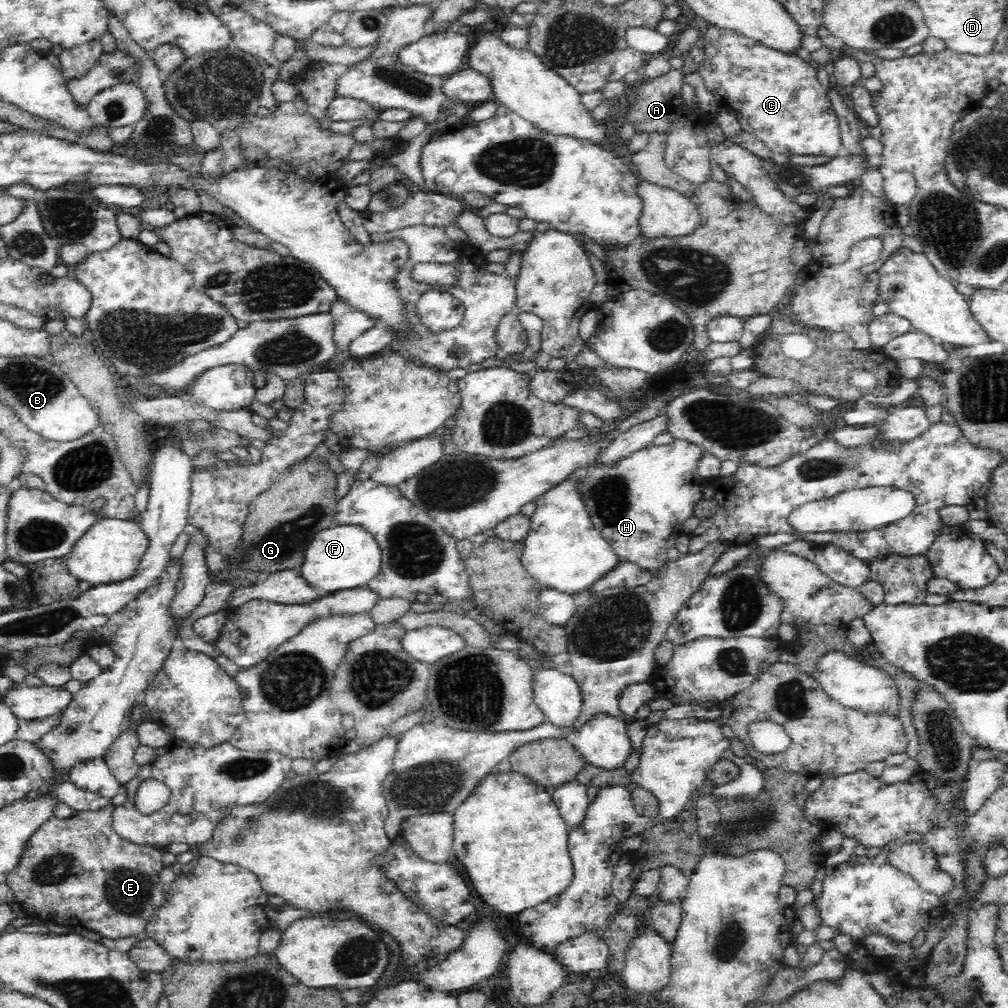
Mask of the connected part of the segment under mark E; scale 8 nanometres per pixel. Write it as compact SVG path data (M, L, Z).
M111 804L99 812L78 811L70 818L56 818L56 816L52 816L50 820L40 826L37 832L28 839L24 853L20 857L20 862L18 862L14 870L8 873L5 880L5 883L14 893L14 899L20 904L22 911L24 911L28 917L41 920L54 920L56 924L62 924L62 926L68 926L68 924L70 924L70 926L84 926L84 928L96 931L101 937L104 936L104 938L110 938L110 940L120 940L120 938L128 938L128 936L137 936L140 938L146 935L146 926L152 921L156 910L160 908L160 906L163 906L165 902L166 886L160 879L160 872L164 870L165 865L162 860L163 857L168 854L168 848L159 843L134 843L121 838L120 834L118 834L112 826L115 808L116 807Z

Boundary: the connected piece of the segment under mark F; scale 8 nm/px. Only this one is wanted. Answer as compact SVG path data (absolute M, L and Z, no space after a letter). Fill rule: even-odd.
M336 525L320 530L304 551L298 570L304 581L324 594L365 587L380 574L381 550L374 537L361 526Z

